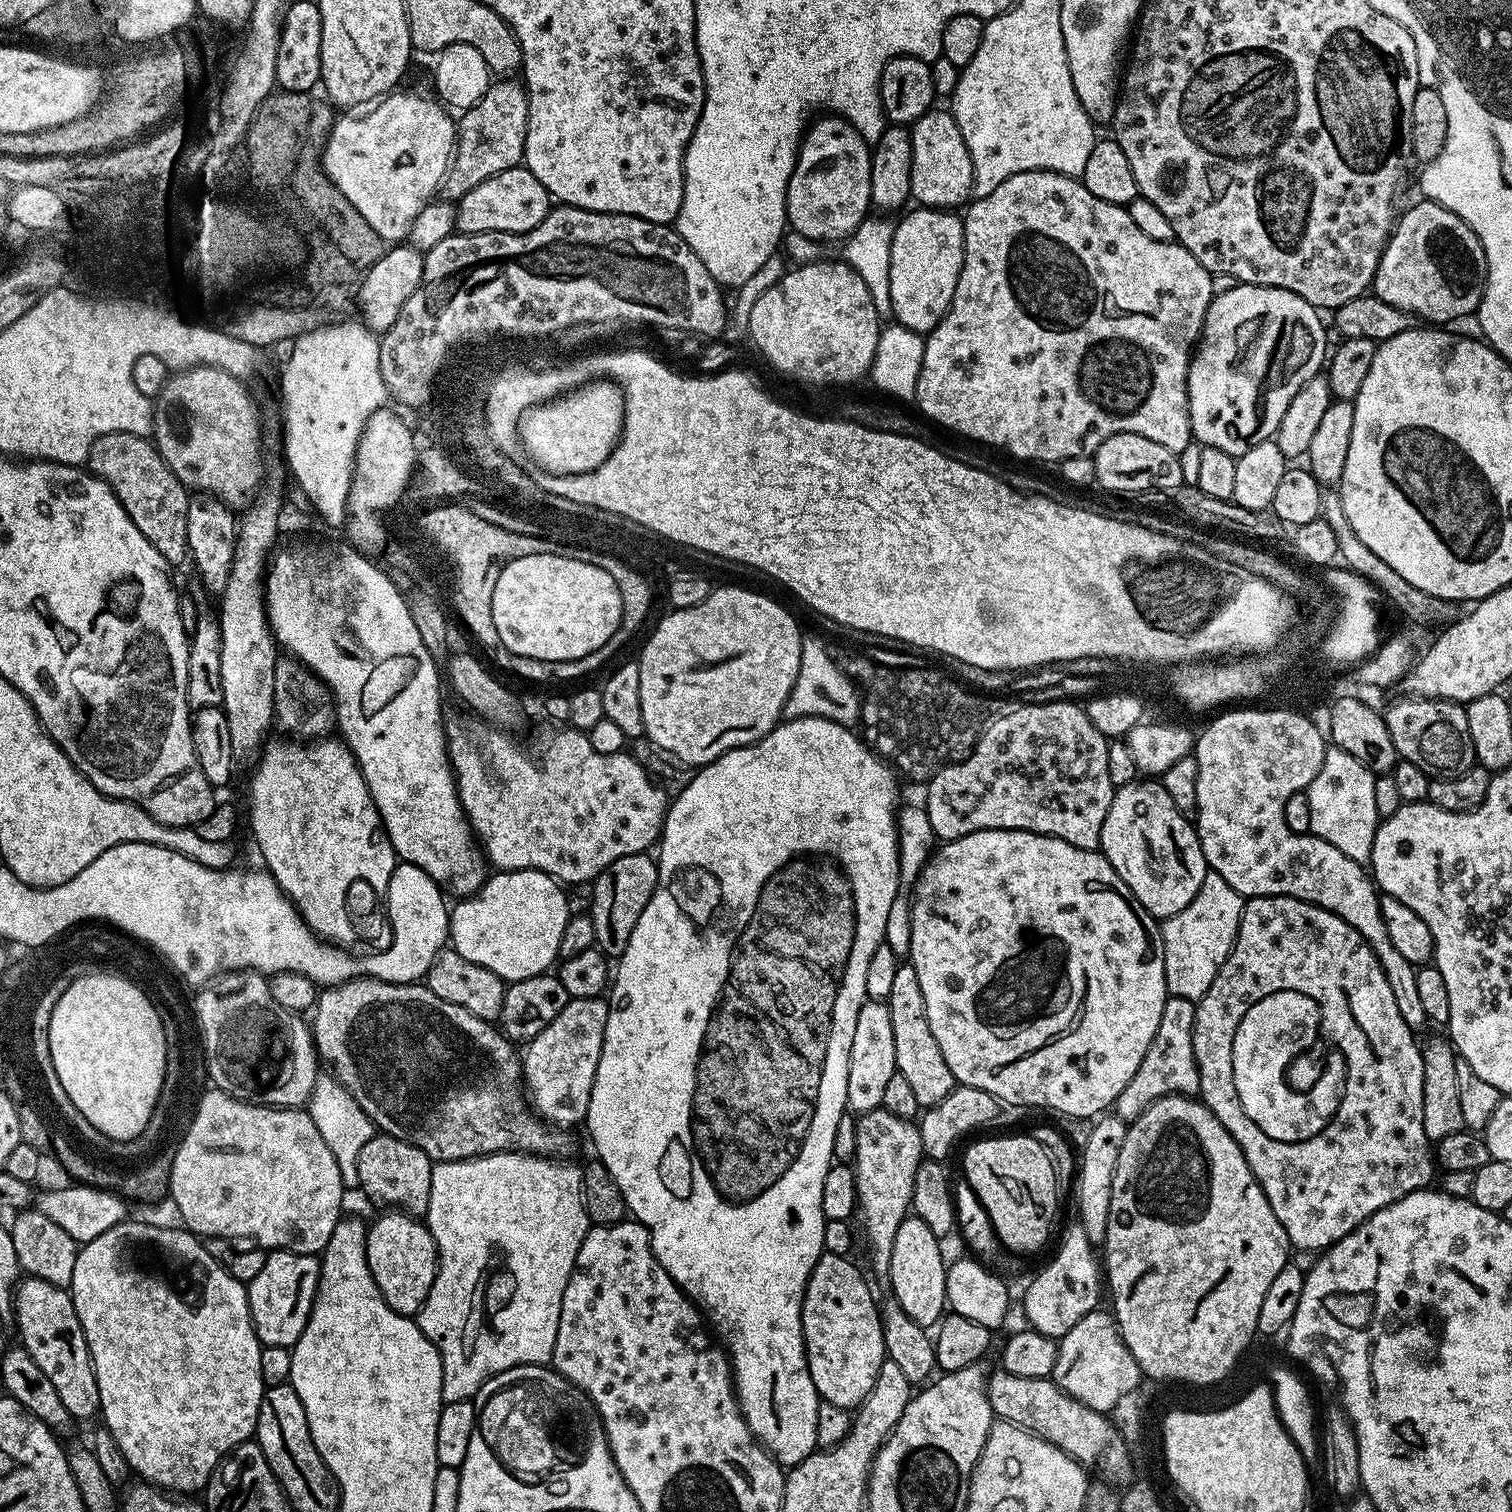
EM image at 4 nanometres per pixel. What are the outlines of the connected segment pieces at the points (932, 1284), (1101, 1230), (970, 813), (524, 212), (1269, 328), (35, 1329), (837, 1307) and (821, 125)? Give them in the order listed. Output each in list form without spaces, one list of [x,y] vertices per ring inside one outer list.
[[[910,1214],[902,1222],[902,1226],[898,1226],[898,1234],[894,1237],[894,1250],[890,1254],[890,1270],[888,1271],[887,1283],[892,1283],[892,1292],[894,1295],[894,1303],[908,1315],[915,1324],[919,1324],[921,1328],[928,1330],[933,1326],[939,1325],[942,1317],[946,1312],[946,1259],[940,1253],[941,1237],[934,1234],[934,1230],[930,1230],[930,1226],[926,1226],[926,1222],[922,1222],[922,1218],[918,1218],[914,1214]]]
[[[1104,1114],[1093,1123],[1090,1138],[1083,1144],[1078,1156],[1078,1171],[1074,1176],[1074,1197],[1080,1207],[1079,1223],[1093,1242],[1103,1241],[1108,1225],[1108,1207],[1112,1197],[1112,1175],[1118,1166],[1118,1154],[1122,1154],[1122,1142],[1126,1142],[1129,1121],[1115,1114]]]
[[[1056,700],[1053,704],[1024,704],[1005,716],[1000,716],[996,721],[989,723],[984,731],[980,733],[980,739],[976,741],[975,748],[964,757],[950,764],[945,764],[927,781],[928,801],[926,807],[930,826],[934,830],[937,841],[947,842],[957,840],[966,834],[974,834],[978,830],[990,830],[991,828],[1021,828],[1027,832],[1037,832],[1043,836],[1062,838],[1070,842],[1070,846],[1079,848],[1090,848],[1093,850],[1100,847],[1100,835],[1102,834],[1102,822],[1106,822],[1106,814],[1110,810],[1110,802],[1114,795],[1114,786],[1110,782],[1110,774],[1106,771],[1106,754],[1108,753],[1109,737],[1103,736],[1090,722],[1087,711],[1068,700]]]
[[[517,166],[486,178],[470,194],[456,204],[456,227],[461,233],[473,232],[529,232],[546,218],[550,210],[550,197],[546,186],[534,178],[530,169]]]
[[[1237,282],[1234,290],[1212,297],[1204,329],[1188,364],[1188,409],[1196,443],[1205,448],[1226,450],[1226,454],[1238,457],[1246,454],[1250,446],[1275,437],[1286,406],[1294,402],[1294,394],[1325,367],[1330,343],[1320,316],[1318,309],[1298,294],[1261,284]]]
[[[36,1276],[21,1279],[16,1285],[14,1293],[14,1324],[20,1327],[19,1343],[38,1362],[38,1370],[50,1378],[54,1390],[58,1390],[58,1398],[62,1398],[62,1406],[71,1414],[73,1421],[88,1420],[92,1415],[100,1412],[100,1395],[96,1371],[92,1369],[92,1355],[88,1352],[88,1343],[82,1330],[82,1322],[78,1322],[78,1314],[74,1310],[71,1291],[61,1285],[51,1284],[40,1280]]]
[[[825,1254],[820,1257],[808,1275],[800,1321],[804,1353],[816,1393],[821,1401],[855,1410],[870,1394],[886,1353],[878,1304],[876,1308],[867,1282],[848,1259],[847,1255]]]
[[[835,114],[821,115],[821,120],[805,131],[800,152],[796,155],[796,165],[788,183],[787,223],[791,231],[801,232],[806,238],[829,242],[847,241],[855,233],[856,227],[869,215],[872,208],[872,191],[870,190],[870,170],[872,153],[862,134],[843,116]]]

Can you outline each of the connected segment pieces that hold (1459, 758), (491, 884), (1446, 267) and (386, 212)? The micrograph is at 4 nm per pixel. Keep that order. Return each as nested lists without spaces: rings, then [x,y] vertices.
[[[1404,698],[1396,700],[1383,713],[1386,726],[1390,730],[1390,738],[1394,742],[1399,759],[1414,762],[1429,778],[1454,778],[1476,764],[1474,742],[1470,742],[1470,726],[1466,726],[1465,705],[1456,704],[1452,700],[1421,700]]]
[[[520,868],[517,872],[497,871],[489,875],[484,884],[472,895],[455,901],[448,917],[448,934],[451,947],[466,958],[466,962],[474,962],[505,982],[525,980],[531,976],[547,973],[552,963],[557,963],[560,956],[562,930],[566,930],[566,922],[570,915],[568,896],[560,881],[536,868]]]
[[[1433,200],[1417,201],[1395,221],[1378,262],[1374,295],[1414,318],[1421,316],[1421,321],[1448,326],[1451,320],[1471,317],[1480,307],[1488,281],[1486,254],[1478,234],[1458,214]]]
[[[401,90],[383,97],[375,106],[369,107],[365,116],[344,114],[335,121],[328,135],[328,145],[324,147],[322,167],[329,180],[374,226],[374,230],[385,242],[400,242],[411,233],[416,215],[426,203],[428,188],[435,189],[442,180],[444,160],[444,112],[439,99],[427,100],[424,96],[407,96]]]

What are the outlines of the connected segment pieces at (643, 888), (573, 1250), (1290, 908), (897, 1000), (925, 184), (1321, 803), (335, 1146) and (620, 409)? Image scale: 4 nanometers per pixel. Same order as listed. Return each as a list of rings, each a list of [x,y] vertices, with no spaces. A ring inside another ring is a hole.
[[[639,852],[626,858],[618,858],[618,862],[600,873],[591,885],[590,915],[594,922],[595,947],[609,958],[618,958],[624,953],[630,942],[630,934],[634,934],[634,926],[638,926],[638,918],[642,918],[642,910],[646,910],[654,894],[660,870],[657,861],[650,857],[651,855]]]
[[[495,1152],[489,1156],[475,1156],[473,1160],[446,1160],[433,1163],[430,1178],[430,1202],[426,1213],[428,1232],[436,1243],[438,1263],[436,1277],[430,1286],[430,1294],[425,1298],[418,1313],[418,1323],[427,1340],[440,1351],[442,1362],[442,1394],[444,1404],[472,1400],[480,1388],[492,1376],[517,1368],[519,1364],[547,1365],[552,1359],[554,1342],[558,1334],[558,1322],[562,1310],[562,1294],[568,1285],[572,1268],[576,1265],[576,1255],[588,1233],[590,1221],[584,1203],[581,1169],[572,1162],[561,1162],[556,1158],[533,1156],[530,1152]]]
[[[1254,896],[1245,903],[1244,913],[1240,919],[1240,929],[1236,935],[1236,945],[1232,947],[1232,953],[1228,955],[1226,962],[1218,970],[1214,982],[1210,982],[1210,990],[1206,990],[1204,997],[1196,1004],[1196,1021],[1194,1022],[1192,1037],[1194,1038],[1194,1058],[1196,1059],[1198,1074],[1200,1075],[1200,1091],[1198,1096],[1202,1103],[1212,1111],[1214,1118],[1218,1118],[1218,1122],[1222,1122],[1222,1126],[1226,1126],[1226,1130],[1234,1138],[1234,1142],[1238,1142],[1238,1146],[1242,1150],[1242,1154],[1246,1158],[1254,1178],[1260,1183],[1260,1189],[1266,1194],[1266,1198],[1270,1202],[1278,1222],[1282,1222],[1282,1226],[1288,1235],[1288,1243],[1293,1249],[1301,1248],[1304,1252],[1317,1251],[1316,1253],[1319,1253],[1321,1250],[1327,1250],[1332,1245],[1337,1244],[1346,1234],[1350,1234],[1362,1221],[1369,1220],[1375,1212],[1385,1208],[1387,1204],[1393,1204],[1395,1200],[1401,1200],[1407,1192],[1417,1192],[1418,1189],[1425,1187],[1429,1183],[1428,1179],[1432,1176],[1432,1168],[1434,1169],[1434,1156],[1430,1148],[1428,1152],[1430,1141],[1428,1135],[1424,1133],[1424,1127],[1422,1126],[1424,1054],[1421,1045],[1419,1043],[1416,1045],[1416,1040],[1412,1036],[1415,1036],[1414,1030],[1410,1026],[1406,1026],[1402,1014],[1398,1014],[1398,1002],[1394,1002],[1394,990],[1390,990],[1390,982],[1386,982],[1386,974],[1374,954],[1372,945],[1362,938],[1362,934],[1358,934],[1358,930],[1354,930],[1354,926],[1350,926],[1342,918],[1338,918],[1338,914],[1334,914],[1330,910],[1320,908],[1317,904],[1307,904],[1305,900],[1290,898],[1289,896]],[[1272,990],[1304,990],[1304,992],[1312,994],[1316,1000],[1320,1000],[1320,1004],[1326,1010],[1326,1030],[1344,1048],[1344,1052],[1346,1052],[1346,1072],[1350,1072],[1348,1098],[1346,1098],[1346,1104],[1344,1104],[1344,1110],[1342,1110],[1342,1116],[1340,1116],[1340,1120],[1346,1122],[1346,1124],[1334,1124],[1320,1138],[1316,1138],[1312,1142],[1306,1142],[1306,1144],[1300,1144],[1298,1148],[1292,1146],[1294,1140],[1284,1140],[1284,1138],[1276,1138],[1276,1136],[1268,1134],[1248,1114],[1248,1110],[1244,1106],[1244,1100],[1242,1100],[1242,1096],[1238,1092],[1236,1078],[1234,1078],[1236,1076],[1236,1060],[1234,1060],[1234,1056],[1236,1056],[1234,1054],[1234,1046],[1236,1044],[1232,1040],[1232,1030],[1234,1030],[1236,1024],[1242,1022],[1242,1018],[1252,1008],[1250,1002],[1258,1000],[1260,996],[1264,996],[1266,992],[1272,992]],[[1336,1026],[1340,1026],[1338,1030],[1350,1030],[1350,1034],[1376,1034],[1376,1038],[1340,1036],[1342,1032],[1338,1032]]]
[[[910,962],[899,965],[886,999],[890,1010],[890,1024],[894,1026],[894,1050],[896,1051],[896,1070],[906,1078],[913,1088],[921,1109],[927,1110],[940,1104],[952,1089],[957,1087],[957,1080],[930,1034],[930,1022],[926,1018],[926,1002],[922,998],[922,986],[918,986],[918,974]]]
[[[929,110],[911,125],[912,133],[912,169],[910,170],[911,199],[917,205],[926,208],[956,210],[969,203],[974,182],[974,166],[970,150],[958,130],[958,122],[951,111],[936,112]]]
[[[1335,746],[1324,749],[1322,770],[1310,782],[1306,790],[1310,802],[1311,835],[1330,842],[1354,862],[1368,866],[1372,863],[1372,847],[1378,817],[1374,806],[1374,782],[1377,773],[1371,772],[1366,765],[1358,762],[1354,754]]]
[[[325,1074],[321,1080],[319,1077],[313,1083],[312,1096],[306,1102],[306,1111],[311,1116],[314,1126],[318,1126],[318,1136],[322,1138],[322,1142],[326,1142],[331,1163],[335,1171],[342,1174],[342,1182],[345,1186],[355,1185],[358,1150],[362,1150],[362,1146],[366,1146],[366,1142],[370,1142],[374,1135],[372,1120],[331,1074]]]
[[[589,381],[566,395],[530,407],[520,417],[518,432],[527,454],[549,475],[595,472],[609,457],[624,425],[624,393],[613,381]]]

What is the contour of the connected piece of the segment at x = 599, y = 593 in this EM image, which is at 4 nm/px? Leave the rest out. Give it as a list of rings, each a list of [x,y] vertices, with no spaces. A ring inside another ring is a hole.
[[[529,554],[527,558],[514,558],[514,562],[498,574],[498,582],[494,582],[493,616],[494,630],[498,630],[511,655],[550,664],[586,658],[609,642],[620,626],[622,599],[614,578],[601,566],[578,562],[578,558],[562,558],[558,554]]]

